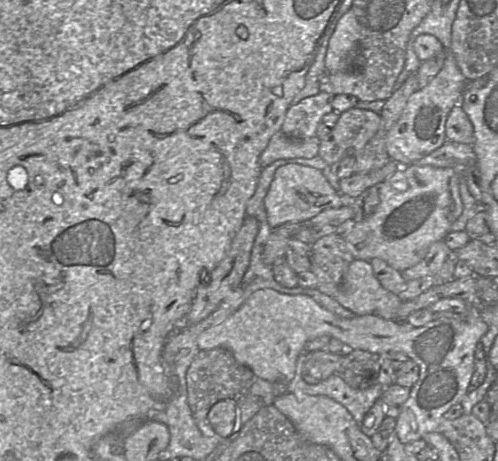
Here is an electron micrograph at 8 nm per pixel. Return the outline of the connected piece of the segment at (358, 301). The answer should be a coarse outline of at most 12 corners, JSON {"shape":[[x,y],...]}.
{"shape":[[369,261],[349,264],[333,298],[356,316],[396,320],[402,302]]}

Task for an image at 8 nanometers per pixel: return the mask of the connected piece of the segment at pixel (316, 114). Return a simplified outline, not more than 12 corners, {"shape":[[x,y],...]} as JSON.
{"shape":[[320,91],[291,105],[280,131],[293,140],[317,137],[334,95]]}

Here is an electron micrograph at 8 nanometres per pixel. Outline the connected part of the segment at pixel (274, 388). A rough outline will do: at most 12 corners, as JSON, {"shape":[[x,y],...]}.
{"shape":[[222,347],[187,370],[188,404],[207,437],[216,402],[236,402],[243,425],[286,392]]}

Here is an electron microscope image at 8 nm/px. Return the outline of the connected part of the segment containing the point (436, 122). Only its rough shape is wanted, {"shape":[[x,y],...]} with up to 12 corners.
{"shape":[[447,52],[410,95],[386,151],[408,166],[444,144],[467,82]]}

